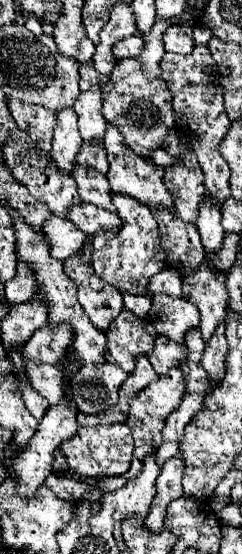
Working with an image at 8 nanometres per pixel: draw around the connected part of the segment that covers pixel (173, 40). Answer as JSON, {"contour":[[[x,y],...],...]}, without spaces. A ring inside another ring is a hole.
{"contour":[[[179,24],[169,26],[165,36],[163,36],[163,42],[165,42],[165,52],[189,54],[195,48],[193,28],[191,26],[179,26]]]}

